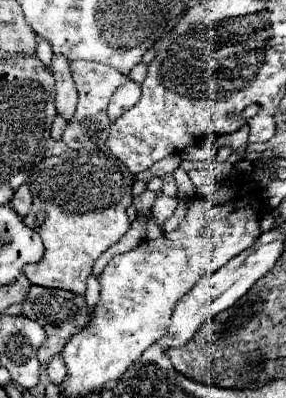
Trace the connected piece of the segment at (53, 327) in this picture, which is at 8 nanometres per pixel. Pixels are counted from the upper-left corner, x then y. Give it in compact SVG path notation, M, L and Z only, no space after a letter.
M37 285L31 287L27 299L23 301L23 315L29 317L29 319L33 319L33 321L37 321L47 331L47 339L41 345L41 349L37 351L37 359L39 359L39 363L43 367L47 367L51 363L51 359L63 351L65 343L73 335L77 335L81 329L85 329L91 323L91 319L93 319L93 313L87 307L85 295L69 293L69 291L63 291L63 289L37 287Z

